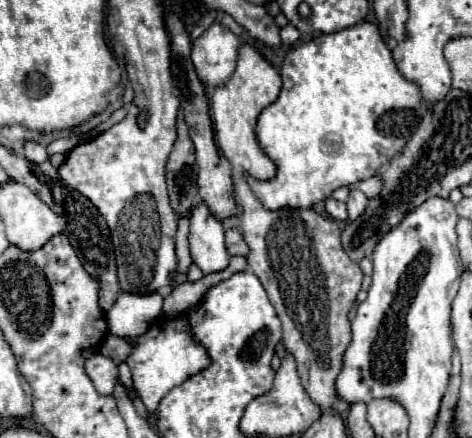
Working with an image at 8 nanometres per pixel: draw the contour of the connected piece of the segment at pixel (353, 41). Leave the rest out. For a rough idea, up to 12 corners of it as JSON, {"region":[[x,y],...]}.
{"region":[[379,26],[287,52],[269,210],[379,174],[425,114]]}

